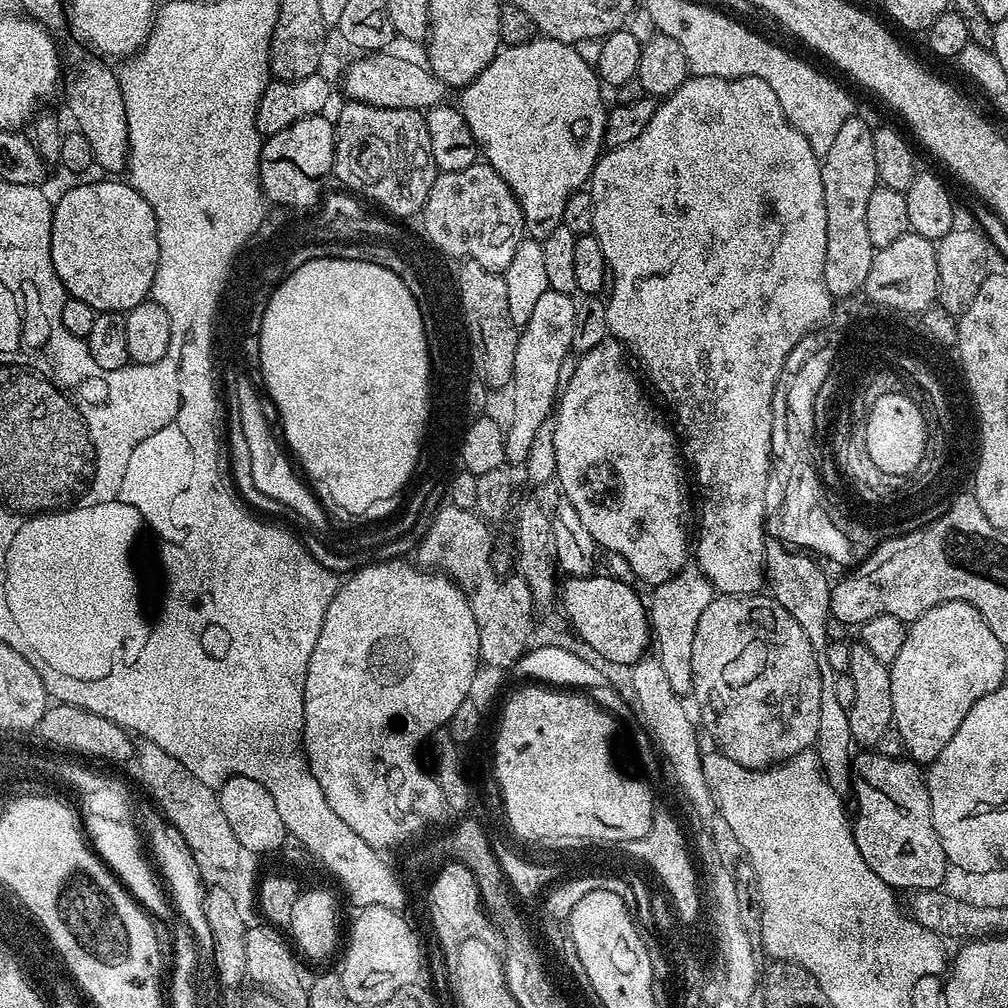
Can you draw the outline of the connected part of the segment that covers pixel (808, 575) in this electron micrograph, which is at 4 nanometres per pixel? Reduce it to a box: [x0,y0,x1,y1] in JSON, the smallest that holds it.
[764,539,854,796]

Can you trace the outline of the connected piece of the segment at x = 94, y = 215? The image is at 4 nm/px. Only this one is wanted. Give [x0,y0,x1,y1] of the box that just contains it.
[50,178,160,313]

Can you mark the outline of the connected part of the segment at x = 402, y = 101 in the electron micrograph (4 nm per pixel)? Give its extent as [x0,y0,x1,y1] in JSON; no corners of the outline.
[344,51,446,110]

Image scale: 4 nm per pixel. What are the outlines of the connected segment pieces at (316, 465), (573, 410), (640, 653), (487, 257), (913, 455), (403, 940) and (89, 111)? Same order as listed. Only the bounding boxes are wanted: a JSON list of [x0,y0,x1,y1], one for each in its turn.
[[259,258,424,500],[554,338,690,586],[558,574,650,663],[423,162,525,273],[865,391,928,477],[338,908,417,1006],[62,55,128,174]]

